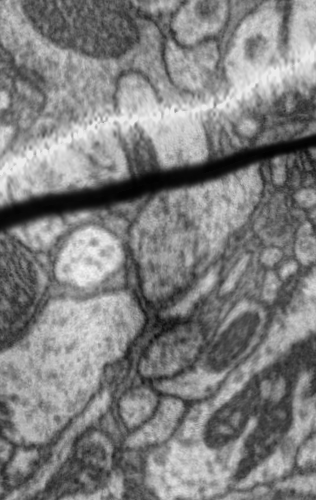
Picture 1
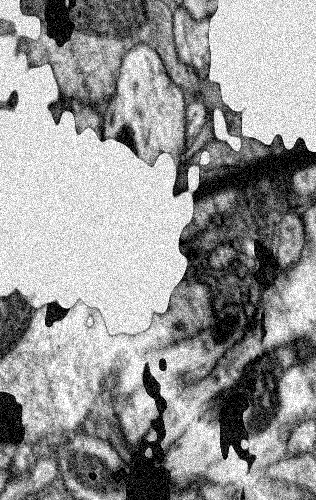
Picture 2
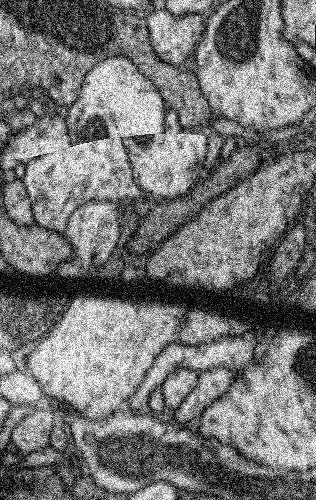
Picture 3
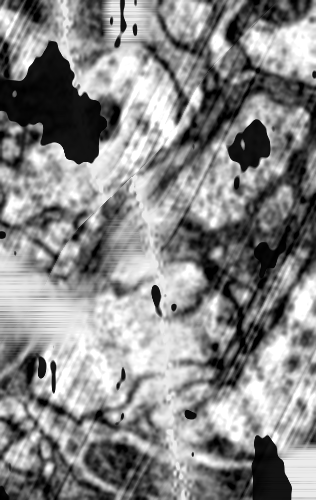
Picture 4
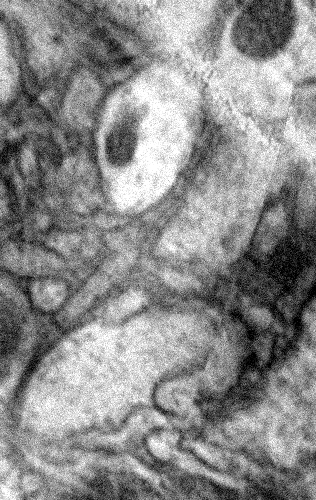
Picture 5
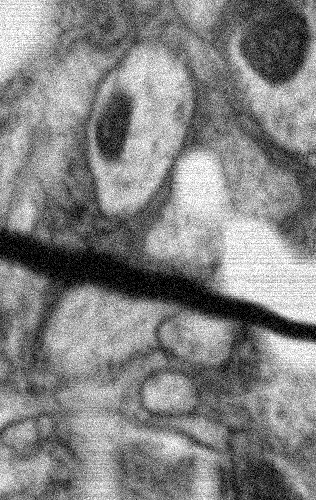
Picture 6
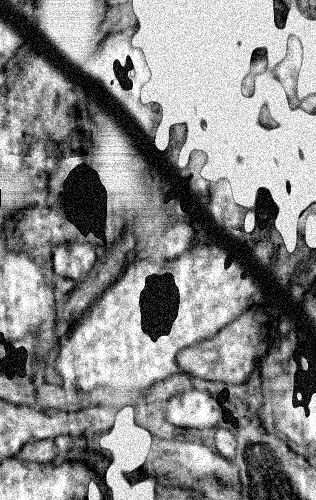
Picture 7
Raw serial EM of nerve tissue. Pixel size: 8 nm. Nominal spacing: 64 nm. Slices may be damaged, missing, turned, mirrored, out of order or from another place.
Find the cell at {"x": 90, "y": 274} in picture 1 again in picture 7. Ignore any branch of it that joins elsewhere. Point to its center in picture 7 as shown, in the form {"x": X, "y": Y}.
{"x": 179, "y": 237}

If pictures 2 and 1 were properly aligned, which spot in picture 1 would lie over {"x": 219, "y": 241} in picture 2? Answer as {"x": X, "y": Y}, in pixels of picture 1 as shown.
{"x": 234, "y": 256}

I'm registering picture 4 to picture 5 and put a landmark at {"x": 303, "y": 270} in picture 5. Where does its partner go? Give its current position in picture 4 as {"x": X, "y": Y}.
{"x": 297, "y": 249}

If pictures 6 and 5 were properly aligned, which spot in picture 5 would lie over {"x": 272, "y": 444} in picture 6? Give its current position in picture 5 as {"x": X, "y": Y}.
{"x": 271, "y": 460}

